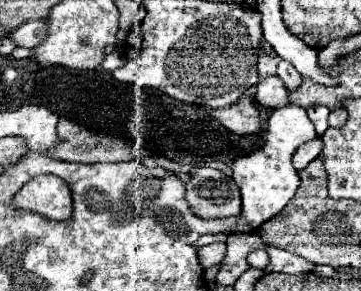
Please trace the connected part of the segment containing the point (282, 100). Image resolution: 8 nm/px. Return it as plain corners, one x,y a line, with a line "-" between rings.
268,75
258,81
256,85
256,101
268,109
278,109
288,105
288,89
282,85
282,79
278,75

